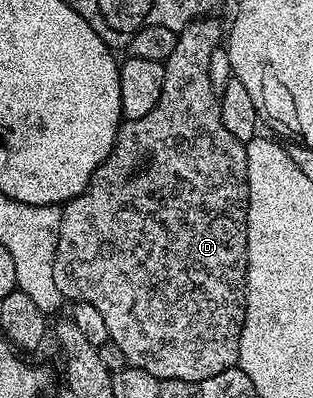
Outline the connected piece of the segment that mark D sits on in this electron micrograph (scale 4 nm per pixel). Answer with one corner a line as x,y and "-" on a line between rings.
202,16
196,18
189,26
185,26
180,30
175,44
175,52
171,52
171,56
163,63
165,75
163,76
163,92
159,96
159,104
155,104
155,108
151,108
151,112
147,112
147,116
139,116
139,120
125,120
121,123
121,131
117,133
115,144
111,148
111,152
107,156
107,160
103,164
99,164
99,168
95,168
95,172
91,176
91,180
87,184
87,188
79,196
75,196
72,200
61,206
61,218
97,218
97,226
99,226
99,218
101,220
101,228
97,228
97,236
93,236
91,240
87,238
85,242
89,242
85,248
63,248
57,246
55,252
55,284
59,287
62,299
68,300
70,303
86,302
87,304
95,304
95,308
99,308
99,313
103,315
103,321
107,323
107,332
109,333
109,341
115,343
119,348
119,352
123,352
126,363
132,369
142,370
151,376
159,376
160,378
170,378
171,380
187,380
188,382
198,382
199,380
207,380
211,376
219,376
219,372
227,372
237,366
237,357
239,356
239,336
241,329
245,323
245,273
247,272
247,212
249,211
249,181
247,180
247,156
245,155
245,143
235,140
235,136
231,136
231,132
227,132
227,128
223,125
223,116
221,115
221,99
219,92
211,84
211,52
219,49
223,42
223,26
221,30
221,22
217,16

